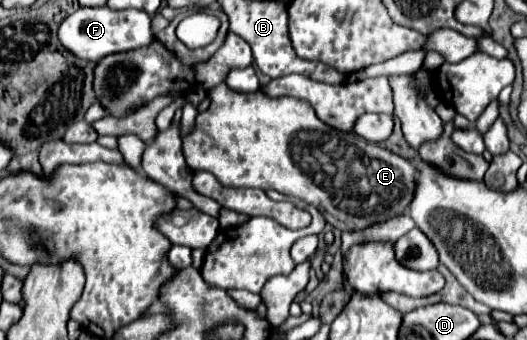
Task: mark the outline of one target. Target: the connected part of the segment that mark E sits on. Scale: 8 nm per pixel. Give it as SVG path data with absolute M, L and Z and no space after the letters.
M225 83L207 93L211 99L209 109L197 113L193 131L183 137L183 157L191 169L213 173L221 185L259 187L265 191L275 189L305 203L313 203L321 209L327 223L341 231L363 229L371 223L401 215L409 207L415 187L415 165L353 133L343 133L321 123L307 101L295 97L269 97L263 91L239 93Z

